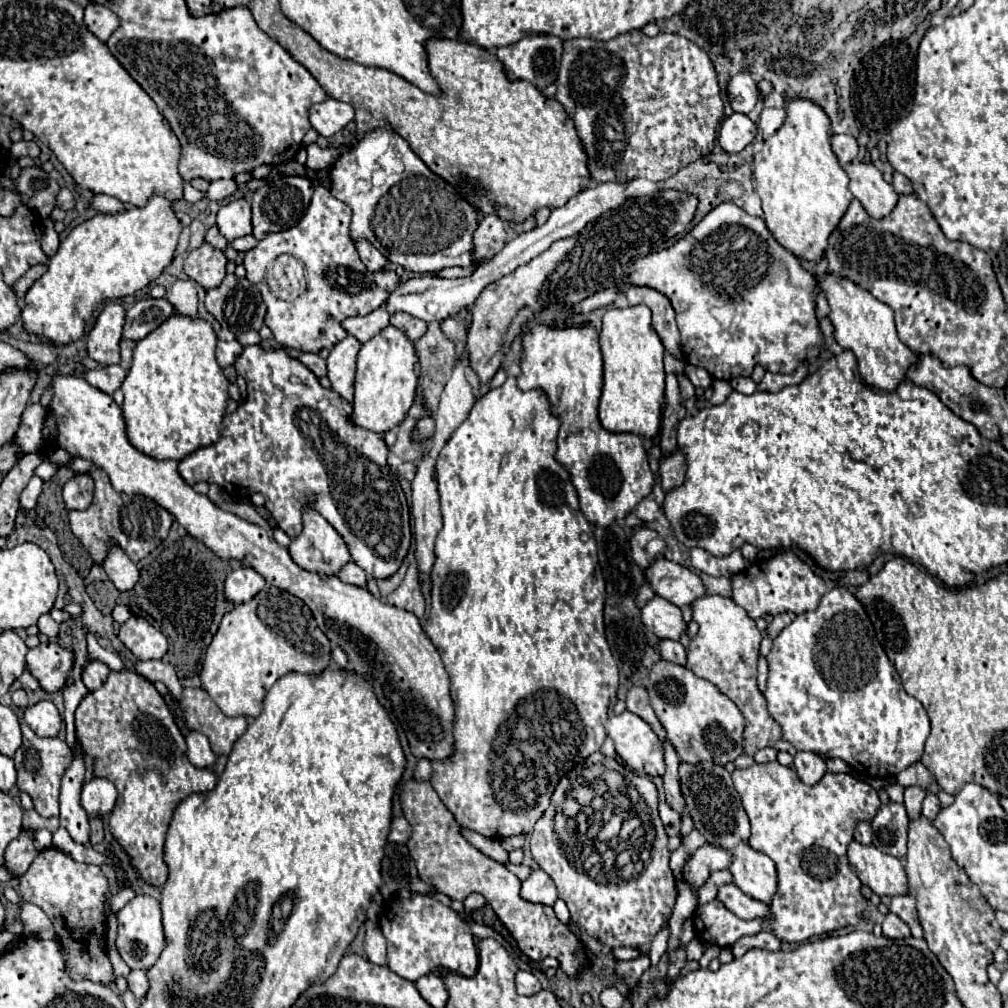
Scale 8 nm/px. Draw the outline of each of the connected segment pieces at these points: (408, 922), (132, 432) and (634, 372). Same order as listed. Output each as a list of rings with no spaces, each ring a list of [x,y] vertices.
[[[410,879],[404,881],[400,897],[394,903],[396,905],[388,909],[388,915],[380,919],[380,931],[388,941],[388,967],[396,975],[408,981],[418,981],[436,969],[446,969],[464,977],[472,977],[476,973],[478,951],[474,937],[468,923],[456,911],[426,893],[412,893]]]
[[[178,313],[168,317],[160,327],[156,327],[150,335],[146,335],[142,341],[136,343],[132,367],[122,383],[124,391],[122,415],[128,429],[128,439],[136,449],[154,459],[180,461],[198,447],[212,445],[220,439],[220,427],[226,413],[230,381],[224,377],[222,367],[216,363],[214,349],[216,349],[216,333],[212,325],[204,319],[192,319]]]
[[[646,305],[632,307],[610,307],[602,317],[600,329],[600,351],[604,359],[604,389],[600,399],[600,423],[604,429],[614,433],[636,433],[640,437],[654,437],[660,431],[660,413],[664,403],[664,345],[658,333],[652,329],[652,313]]]

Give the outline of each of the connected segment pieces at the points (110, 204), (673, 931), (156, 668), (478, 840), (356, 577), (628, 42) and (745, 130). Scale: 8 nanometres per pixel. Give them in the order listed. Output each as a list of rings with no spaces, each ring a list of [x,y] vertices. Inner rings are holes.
[[[102,193],[92,195],[90,207],[92,207],[94,211],[100,211],[100,213],[120,213],[120,211],[126,209],[126,205],[124,205],[120,199],[108,197],[108,195],[102,195]]]
[[[678,883],[678,899],[670,917],[670,939],[668,939],[668,951],[674,951],[680,947],[680,931],[684,919],[694,915],[696,907],[696,891],[688,883]]]
[[[152,661],[152,663],[150,663],[150,673],[152,673],[152,681],[162,681],[162,683],[170,689],[170,693],[172,693],[176,699],[180,699],[182,687],[174,665],[162,663],[162,661]]]
[[[462,831],[462,835],[464,835],[476,849],[480,849],[484,855],[492,857],[494,861],[498,861],[498,863],[510,863],[508,853],[500,847],[500,841],[498,841],[498,839],[488,839],[488,837],[482,837],[482,835],[472,833],[472,831]]]
[[[352,561],[342,567],[342,571],[338,573],[338,577],[340,577],[340,581],[356,585],[356,587],[366,587],[366,581],[368,581],[364,569],[360,569],[358,565],[354,565]]]
[[[632,31],[606,43],[594,39],[566,41],[556,87],[556,99],[576,125],[588,157],[590,177],[596,183],[626,183],[636,177],[650,181],[668,179],[714,149],[716,127],[724,115],[716,71],[708,55],[676,33],[646,37],[642,31]]]
[[[732,113],[720,125],[718,143],[726,153],[740,153],[756,137],[756,125],[742,113]]]

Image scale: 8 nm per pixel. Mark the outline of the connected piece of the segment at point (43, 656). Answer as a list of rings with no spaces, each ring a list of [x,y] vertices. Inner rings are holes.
[[[40,643],[26,655],[28,671],[40,681],[44,691],[60,691],[74,667],[74,651],[60,643]]]

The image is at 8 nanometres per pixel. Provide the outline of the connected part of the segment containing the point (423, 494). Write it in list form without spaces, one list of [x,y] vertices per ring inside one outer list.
[[[428,453],[420,457],[418,461],[418,471],[412,481],[412,517],[414,517],[414,531],[416,531],[416,559],[418,559],[418,569],[420,569],[420,579],[422,579],[422,593],[428,595],[428,573],[434,565],[434,541],[438,531],[442,529],[442,515],[440,515],[440,505],[438,505],[438,491],[436,491],[436,459],[430,457]]]

